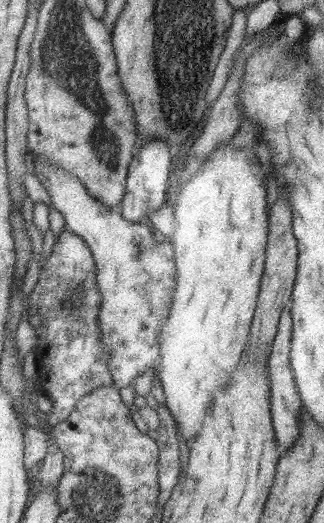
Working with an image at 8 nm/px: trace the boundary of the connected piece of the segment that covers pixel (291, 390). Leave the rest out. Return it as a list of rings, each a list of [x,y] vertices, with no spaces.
[[[284,310],[279,319],[278,333],[274,336],[272,350],[270,350],[270,359],[268,361],[272,423],[277,442],[282,450],[292,447],[296,443],[296,439],[300,437],[300,407],[303,405],[299,397],[298,387],[296,387],[296,381],[294,381],[294,373],[290,367],[292,330],[293,319],[291,310]]]

